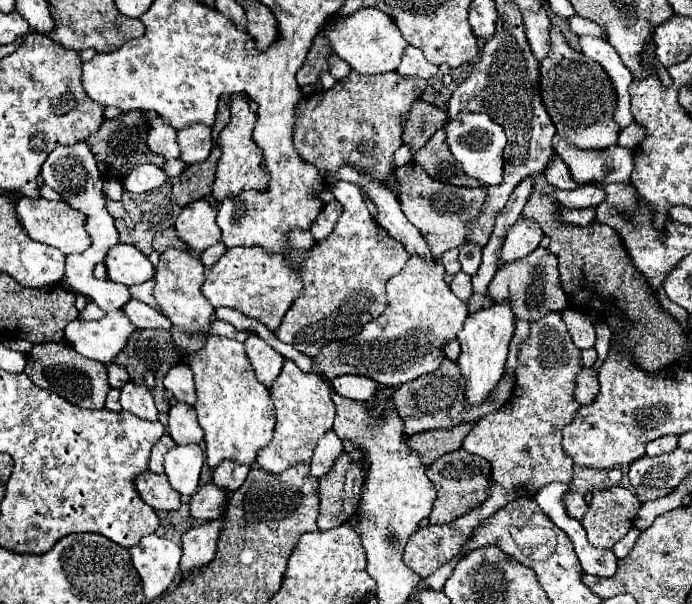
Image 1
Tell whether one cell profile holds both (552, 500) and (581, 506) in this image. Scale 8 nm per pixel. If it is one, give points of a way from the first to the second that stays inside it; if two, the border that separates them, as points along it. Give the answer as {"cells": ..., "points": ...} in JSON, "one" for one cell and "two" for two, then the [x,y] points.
{"cells":"two","points":[[570,490],[568,493],[565,493],[562,502],[566,507],[566,512],[572,518],[581,521]]}

